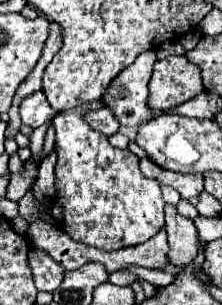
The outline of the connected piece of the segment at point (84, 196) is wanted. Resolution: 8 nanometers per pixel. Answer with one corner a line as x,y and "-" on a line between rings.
102,101
86,103
82,107
62,111
54,117
56,129
56,149
58,149
58,163
56,163
56,189
58,199
64,207
64,221
66,221
66,235
74,241
84,245
102,249
102,251
118,251
124,247
134,247
150,237
154,237
164,227
164,199
160,195
160,185
154,179
146,179
138,169
138,157
132,155
128,149
120,151
108,143
108,137
94,131
84,119
82,113
88,109
104,107

